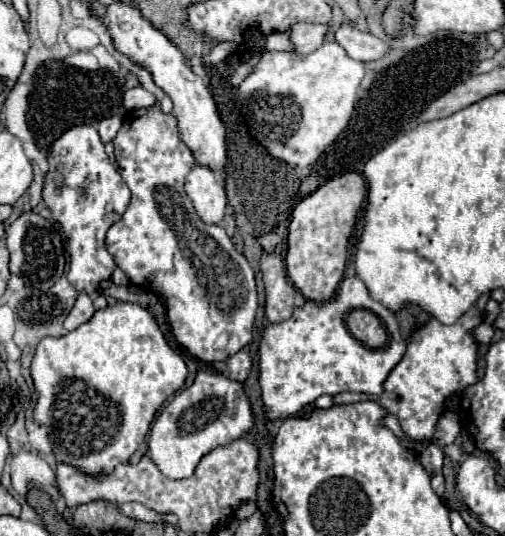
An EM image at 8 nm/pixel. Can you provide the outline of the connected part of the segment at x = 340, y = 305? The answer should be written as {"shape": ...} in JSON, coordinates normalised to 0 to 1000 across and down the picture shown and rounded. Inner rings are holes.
{"shape":[[[709,517],[681,521],[657,562],[606,562],[598,576],[582,576],[570,599],[543,603],[523,614],[515,636],[515,722],[519,748],[527,756],[527,778],[574,778],[614,748],[622,752],[634,737],[669,737],[681,729],[752,737],[760,729],[760,707],[796,670],[800,655],[804,640],[792,625],[780,584],[768,580],[752,562],[737,558],[725,532]],[[697,576],[729,576],[749,591],[764,591],[764,647],[733,651],[693,625],[681,588]]]}

